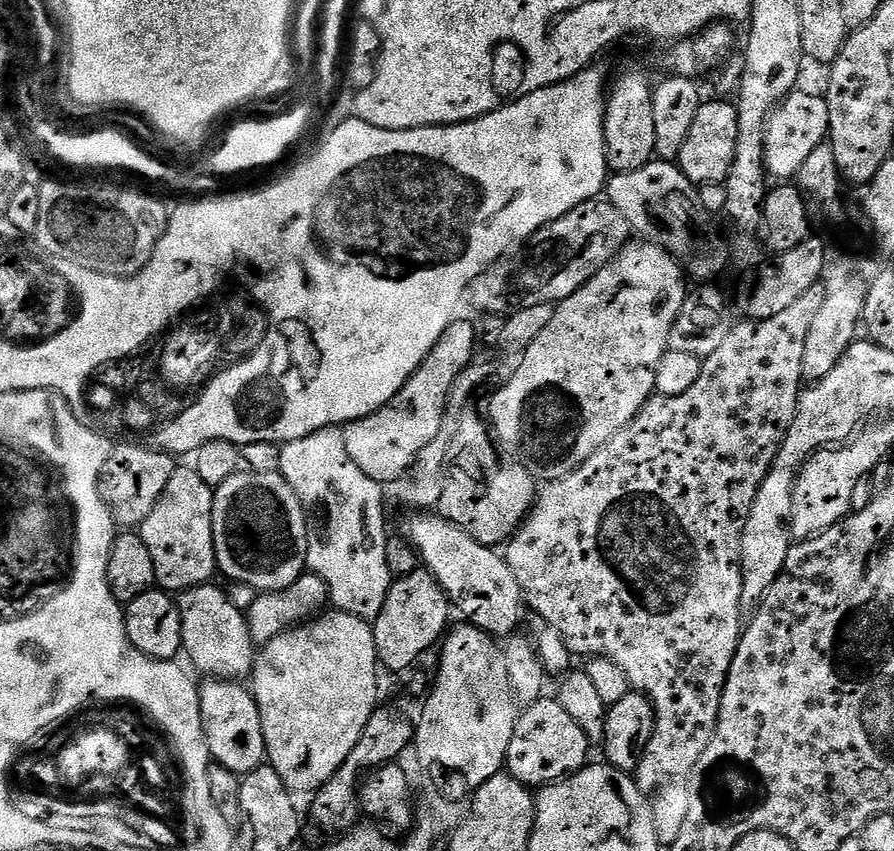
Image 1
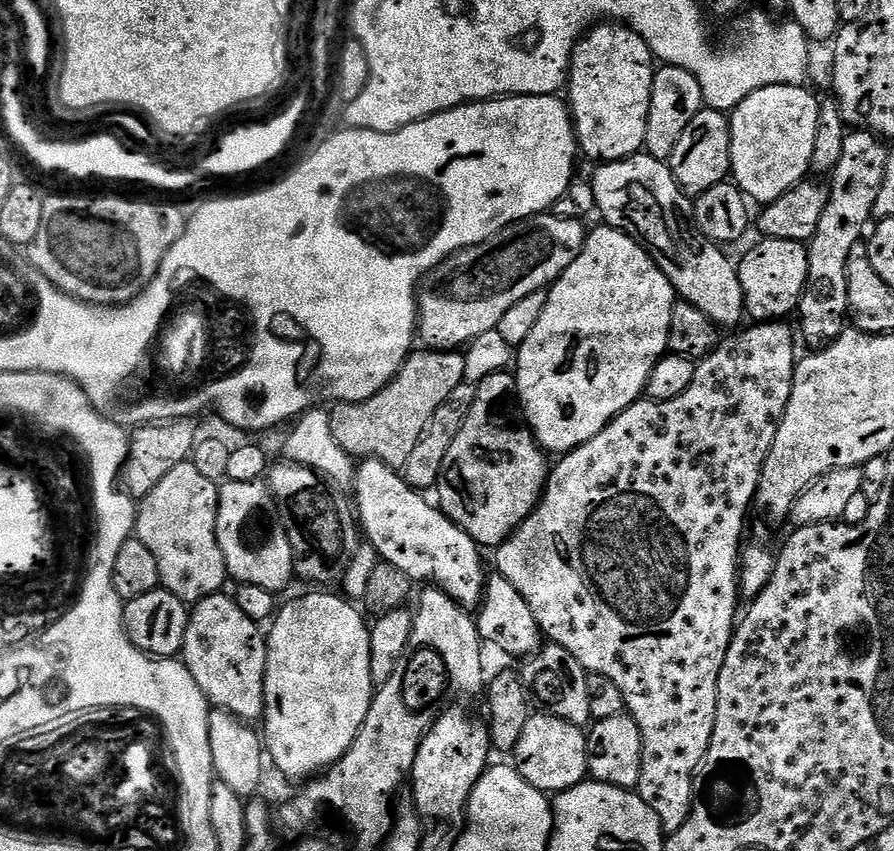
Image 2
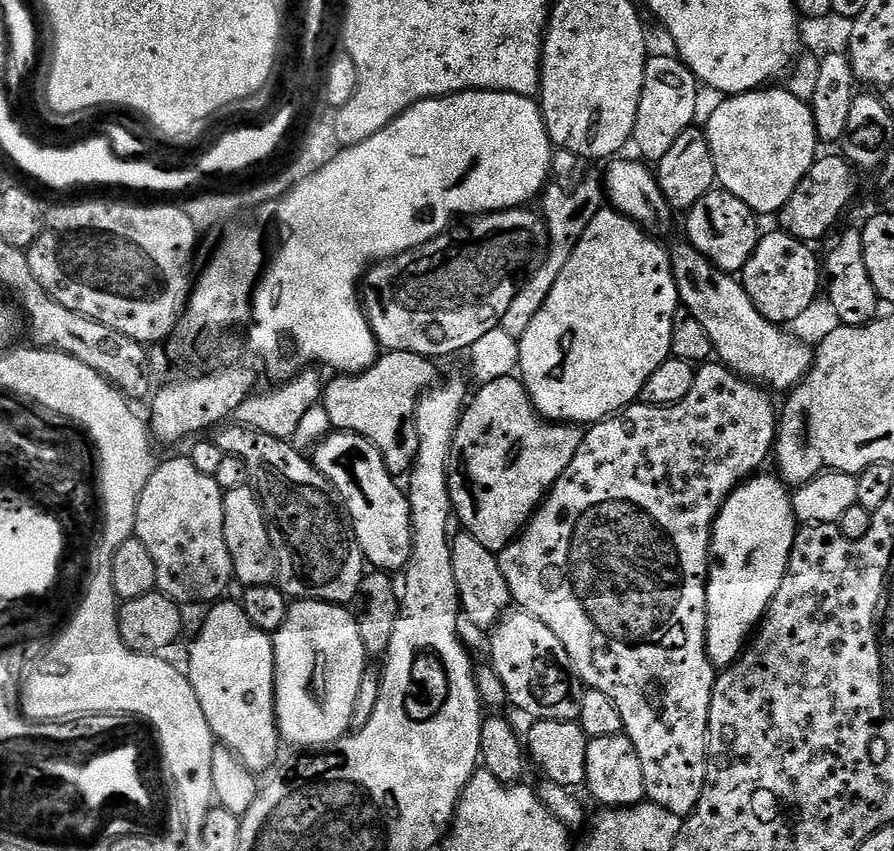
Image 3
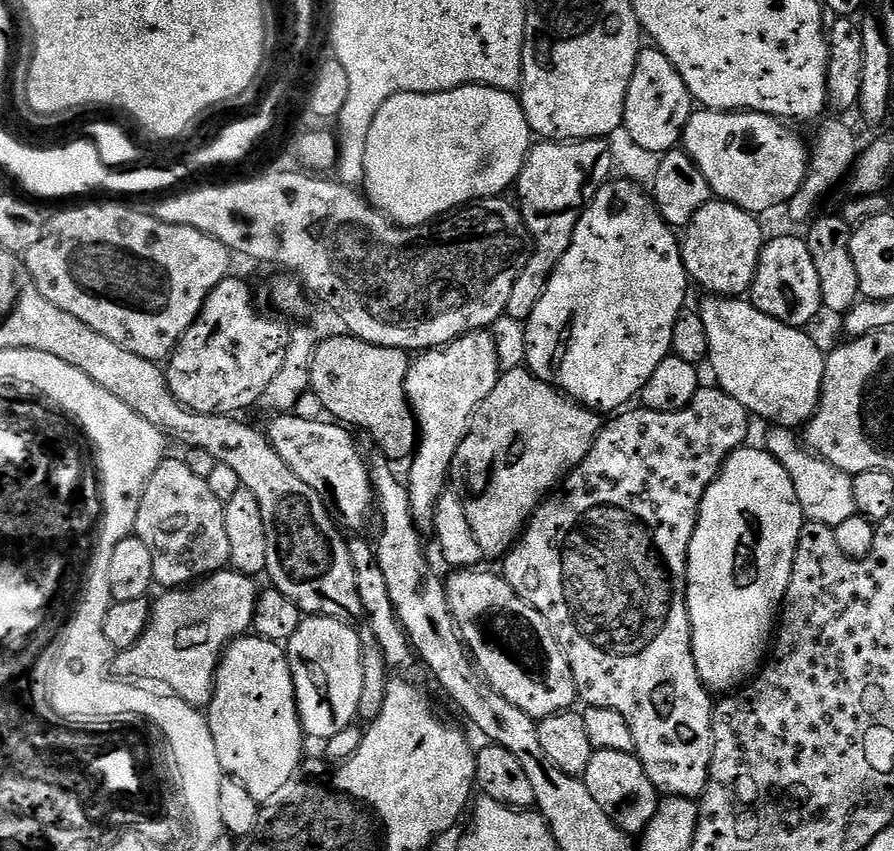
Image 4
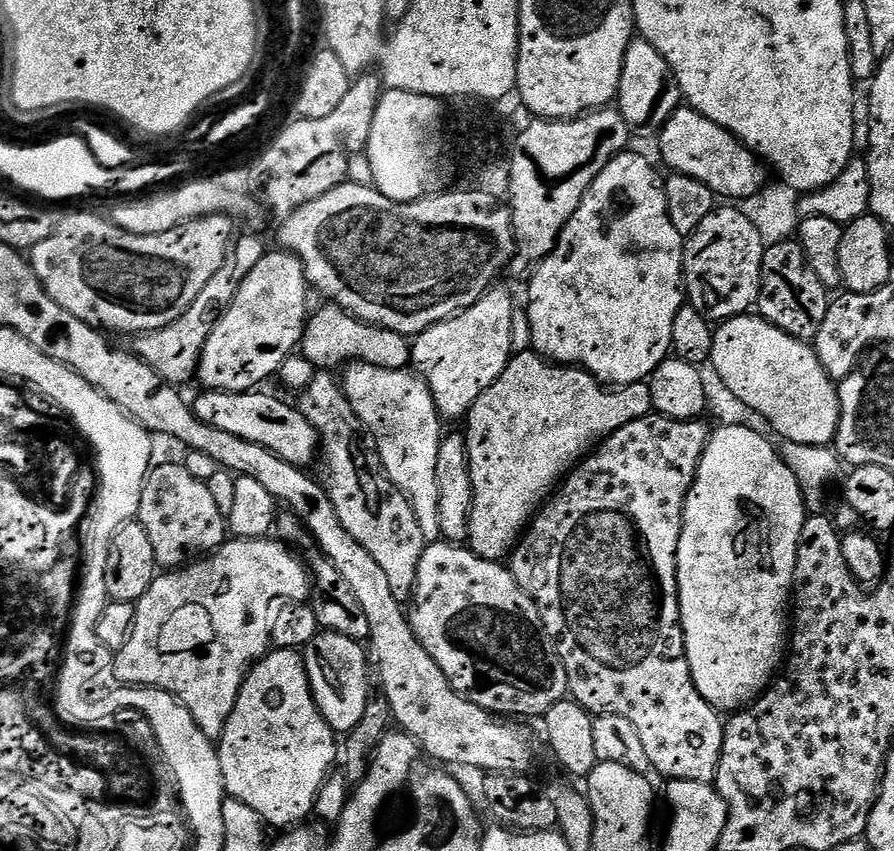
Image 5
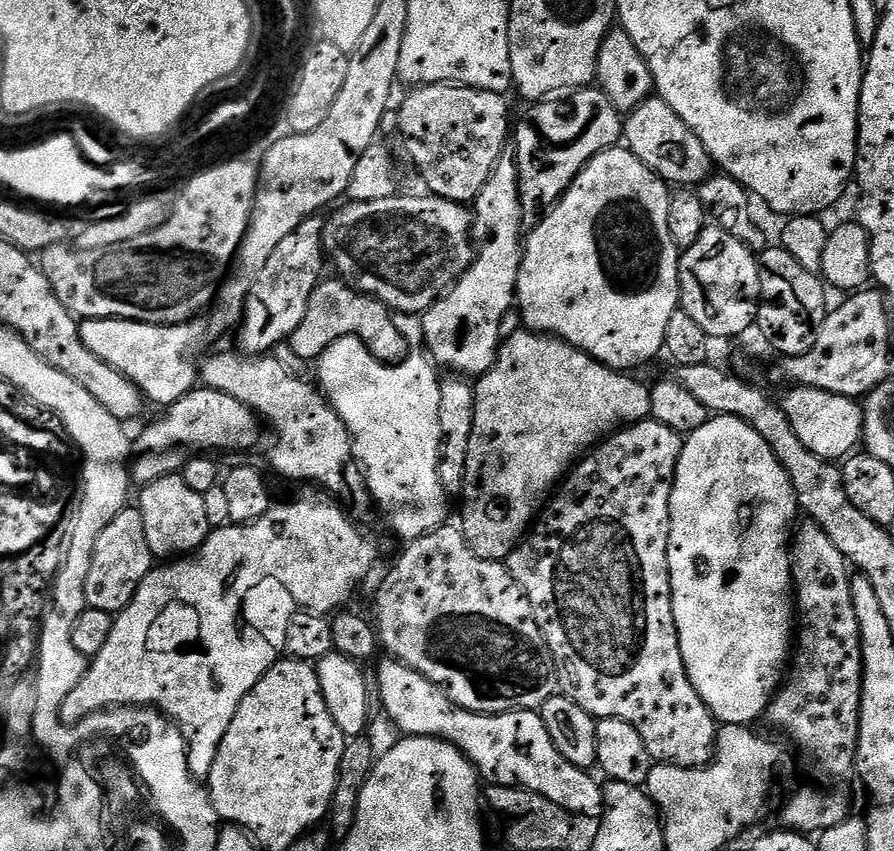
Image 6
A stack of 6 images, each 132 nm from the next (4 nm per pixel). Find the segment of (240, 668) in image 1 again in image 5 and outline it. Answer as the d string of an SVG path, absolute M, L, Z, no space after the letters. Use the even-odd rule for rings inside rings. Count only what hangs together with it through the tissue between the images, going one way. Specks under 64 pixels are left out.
M276 648L269 651L268 655L256 661L248 670L247 676L244 678L244 685L240 688L238 698L234 702L234 710L230 714L230 718L224 723L224 732L218 737L218 751L220 754L220 769L222 770L222 778L224 779L224 791L229 797L238 802L242 802L246 806L250 806L250 810L254 810L254 814L258 814L265 825L272 824L276 830L284 830L289 826L299 825L307 816L311 817L314 812L316 796L320 792L320 788L324 785L324 779L333 771L336 763L336 750L338 747L337 733L326 722L324 715L318 710L316 700L312 696L312 687L308 681L306 674L306 666L304 665L303 655L295 648Z

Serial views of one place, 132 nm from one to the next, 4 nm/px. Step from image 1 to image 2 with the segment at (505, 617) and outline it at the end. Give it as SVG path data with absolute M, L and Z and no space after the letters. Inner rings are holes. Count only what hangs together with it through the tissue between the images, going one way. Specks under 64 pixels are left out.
M363 460L354 468L354 489L356 488L356 500L354 499L354 512L369 544L377 557L383 562L396 566L399 571L408 575L413 582L428 580L435 587L442 589L454 602L469 610L481 607L484 600L486 583L486 571L482 562L482 550L472 538L437 505L432 505L423 497L421 491L409 486L403 475L388 464L380 460Z

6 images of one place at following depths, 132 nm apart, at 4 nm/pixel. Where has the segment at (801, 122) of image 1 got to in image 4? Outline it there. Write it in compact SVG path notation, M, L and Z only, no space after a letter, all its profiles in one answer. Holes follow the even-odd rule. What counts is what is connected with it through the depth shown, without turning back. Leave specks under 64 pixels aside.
M700 108L693 111L684 128L683 147L706 174L713 195L739 206L755 216L768 208L787 204L798 192L809 170L810 150L803 140L779 117L764 112L720 112Z

